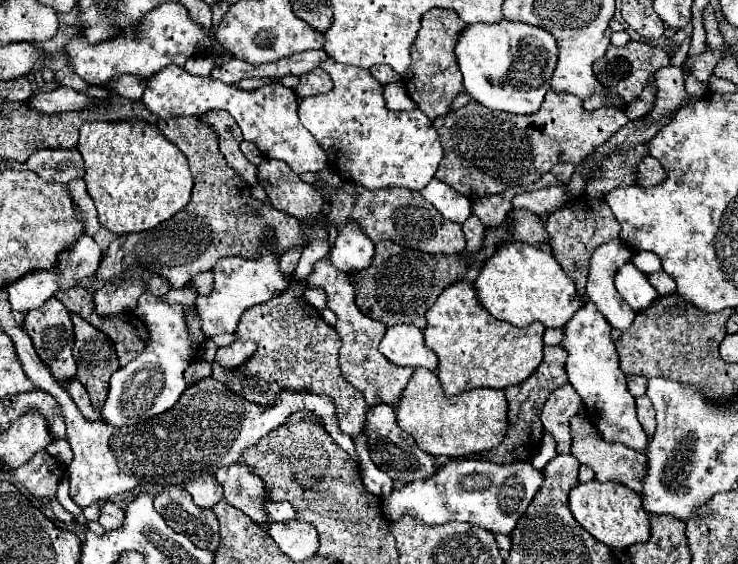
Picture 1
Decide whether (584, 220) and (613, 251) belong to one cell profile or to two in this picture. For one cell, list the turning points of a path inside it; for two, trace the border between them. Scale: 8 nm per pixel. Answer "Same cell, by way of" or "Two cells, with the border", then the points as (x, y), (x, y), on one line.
Two cells, with the border (585, 298), (590, 260), (594, 250), (602, 244), (619, 239)

